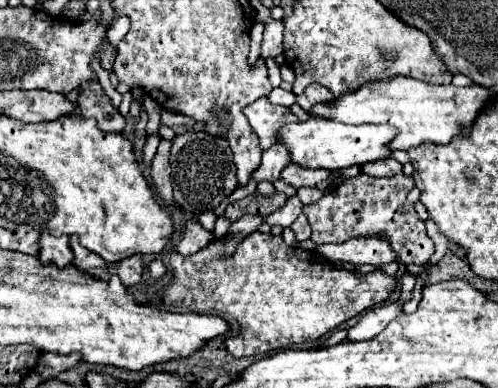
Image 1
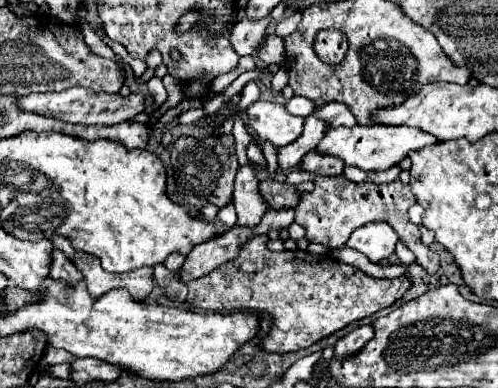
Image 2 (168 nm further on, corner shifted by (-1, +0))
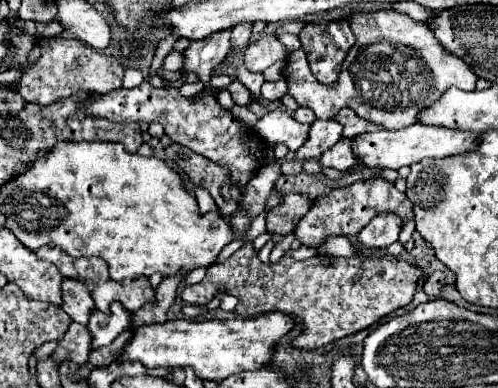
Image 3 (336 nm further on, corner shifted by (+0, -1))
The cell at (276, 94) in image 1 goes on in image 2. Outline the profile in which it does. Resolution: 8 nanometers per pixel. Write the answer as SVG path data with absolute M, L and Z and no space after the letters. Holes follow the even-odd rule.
M291 97L287 103L285 103L285 109L287 113L291 115L299 115L299 117L307 117L311 113L311 107L313 103L309 99L303 99L303 97Z

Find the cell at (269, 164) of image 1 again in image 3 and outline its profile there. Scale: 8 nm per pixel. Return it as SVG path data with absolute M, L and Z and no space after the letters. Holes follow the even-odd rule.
M316 120L310 126L308 142L296 152L296 156L306 158L306 160L310 160L310 158L318 160L322 156L322 152L332 148L340 138L342 138L342 128L336 120Z

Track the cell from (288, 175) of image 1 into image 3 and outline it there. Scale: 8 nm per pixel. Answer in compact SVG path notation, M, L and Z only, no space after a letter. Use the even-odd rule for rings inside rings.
M340 138L334 148L326 150L320 156L320 164L322 166L332 166L332 168L336 168L340 172L346 172L352 166L356 166L358 160L356 160L356 156L352 152L352 140L350 138Z

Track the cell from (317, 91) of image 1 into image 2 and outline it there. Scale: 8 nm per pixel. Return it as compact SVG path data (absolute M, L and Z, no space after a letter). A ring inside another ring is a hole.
M323 103L321 107L313 109L313 115L319 117L323 123L327 123L327 127L339 127L339 125L353 127L353 125L357 125L353 113L341 103Z

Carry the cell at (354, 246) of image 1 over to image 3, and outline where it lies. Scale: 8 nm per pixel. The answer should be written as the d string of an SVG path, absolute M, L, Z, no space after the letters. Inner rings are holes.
M378 214L374 216L358 234L358 242L362 248L386 248L398 240L402 220L396 214Z

